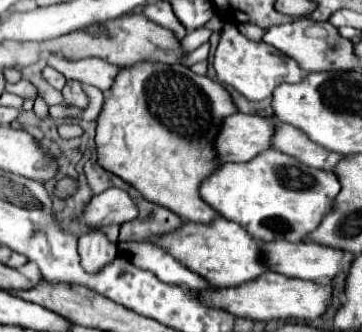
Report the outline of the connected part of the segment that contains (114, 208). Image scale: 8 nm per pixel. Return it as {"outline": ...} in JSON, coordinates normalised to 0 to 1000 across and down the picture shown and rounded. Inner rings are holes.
{"outline":[[[301,563],[296,575],[262,587],[240,623],[224,642],[224,666],[240,672],[240,684],[296,684],[296,678],[340,678],[351,666],[367,666],[384,654],[384,630],[373,599],[323,563]]]}

